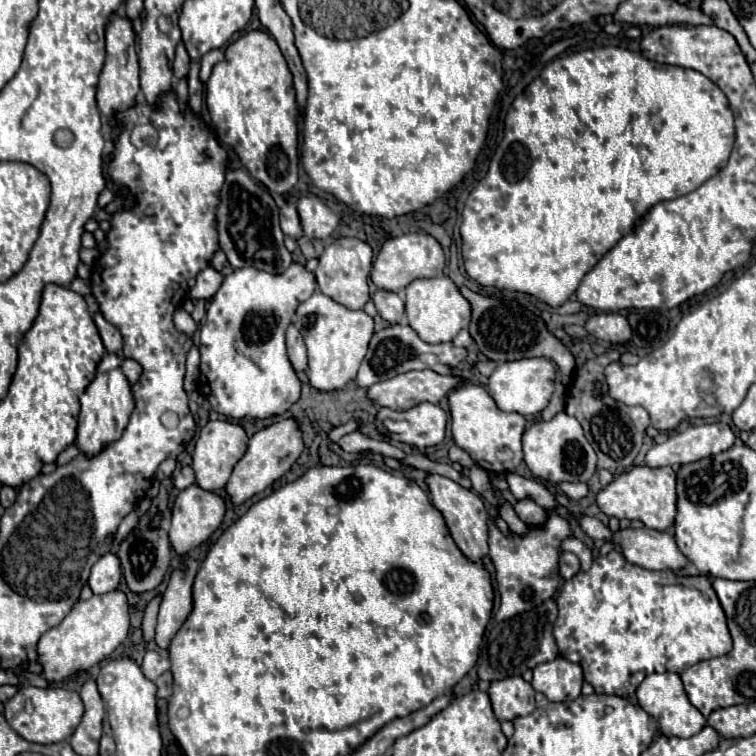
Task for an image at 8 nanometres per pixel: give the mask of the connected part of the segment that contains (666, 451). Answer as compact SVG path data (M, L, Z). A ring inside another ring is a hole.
M724 423L688 427L682 433L674 433L664 443L656 443L646 453L646 465L660 469L668 465L686 465L704 457L718 455L734 445L734 431Z

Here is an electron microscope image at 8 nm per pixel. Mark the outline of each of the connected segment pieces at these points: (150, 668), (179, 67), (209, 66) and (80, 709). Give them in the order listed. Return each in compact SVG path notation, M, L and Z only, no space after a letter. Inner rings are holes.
M146 651L144 663L142 663L142 673L150 679L156 681L164 671L170 669L170 661L166 655L160 655L156 651Z
M180 43L178 49L176 49L176 59L174 59L174 77L188 77L188 67L190 67L190 57L184 49L184 45Z
M214 49L214 51L210 51L208 55L204 55L204 59L200 61L200 63L202 63L202 69L200 69L200 79L202 79L202 83L208 81L214 65L220 63L222 59L224 59L224 51L222 51L222 49Z
M22 687L4 707L6 707L4 717L18 735L22 735L32 743L42 743L42 745L60 743L68 739L80 725L84 715L84 703L78 691L66 687L46 687L46 689Z

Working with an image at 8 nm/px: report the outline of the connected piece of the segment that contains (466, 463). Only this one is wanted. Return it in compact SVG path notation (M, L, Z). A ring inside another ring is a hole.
M452 445L452 447L450 447L450 461L460 463L462 467L472 467L472 465L474 465L472 457L470 457L464 449L460 449L460 447L456 447L456 445Z

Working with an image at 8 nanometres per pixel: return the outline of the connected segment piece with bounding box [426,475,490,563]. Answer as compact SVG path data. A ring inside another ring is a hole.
M428 475L426 483L430 487L432 505L444 515L450 535L456 541L456 545L460 547L460 551L464 553L464 557L472 563L482 561L490 551L488 549L488 513L486 513L482 499L476 493L472 493L470 489L464 489L462 485L450 481L446 477L440 477L440 475Z

